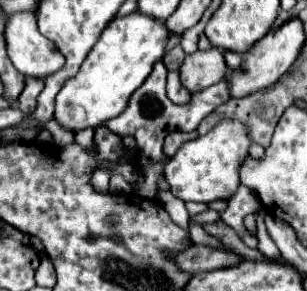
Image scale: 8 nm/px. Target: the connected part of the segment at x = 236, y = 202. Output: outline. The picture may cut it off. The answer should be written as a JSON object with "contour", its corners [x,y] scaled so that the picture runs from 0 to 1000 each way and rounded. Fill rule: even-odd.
{"contour":[[[775,636],[769,663],[743,691],[743,718],[723,732],[723,759],[736,773],[749,773],[808,849],[827,849],[827,856],[840,842],[840,821],[801,794],[788,753],[808,732],[834,732],[840,718],[847,718],[847,691],[840,691],[834,663],[821,649],[808,649],[808,643],[795,643],[795,636]]]}

